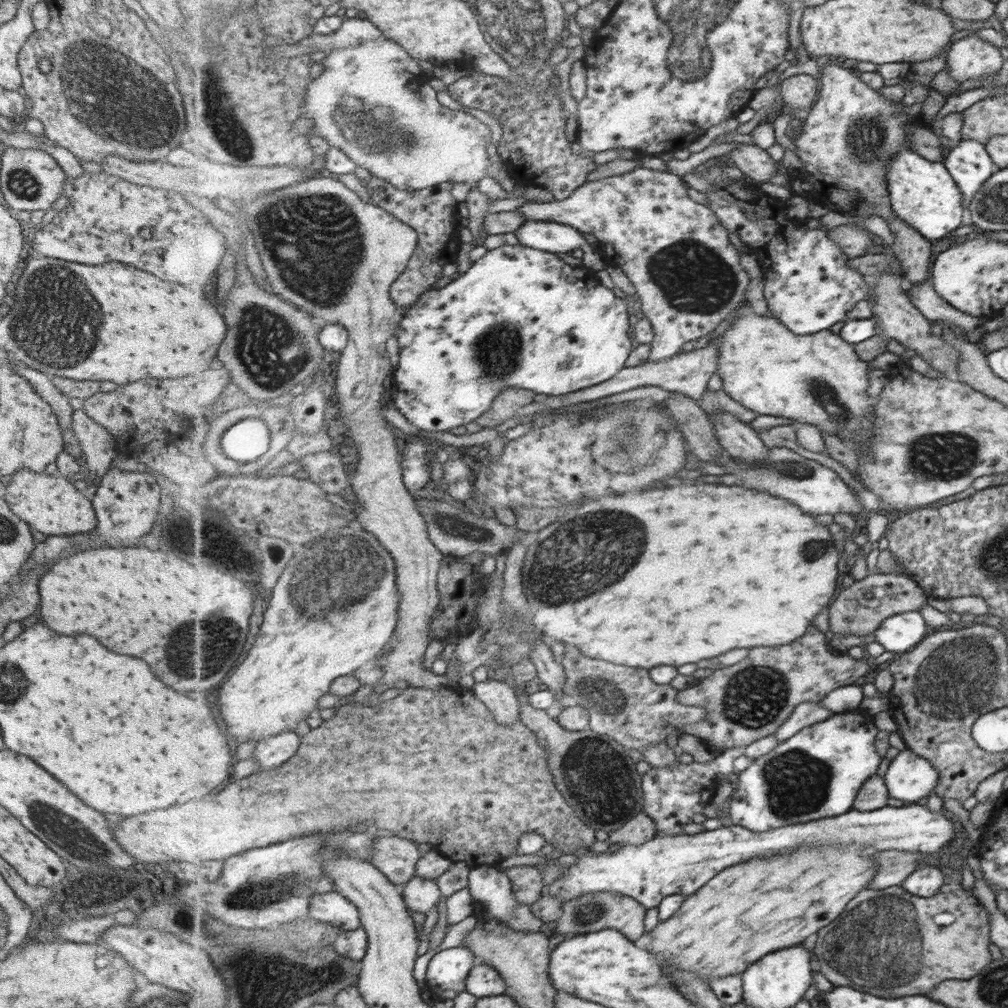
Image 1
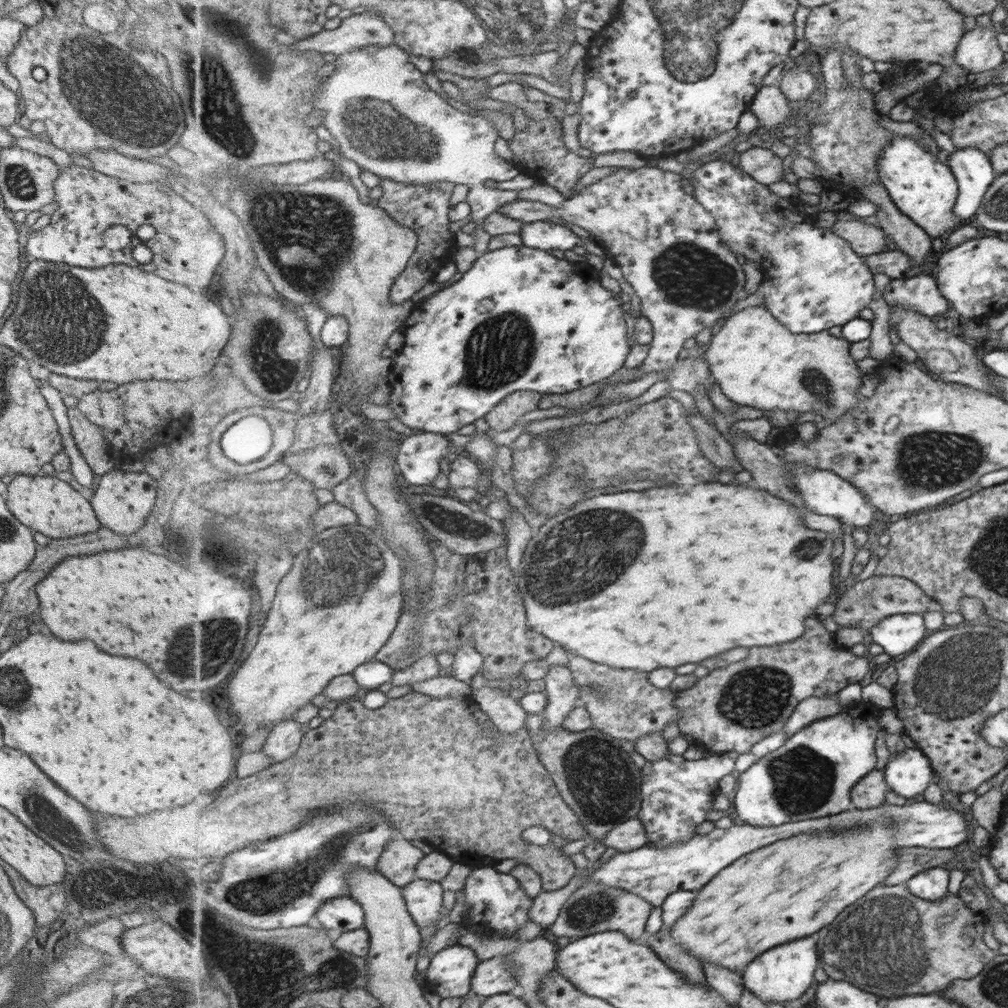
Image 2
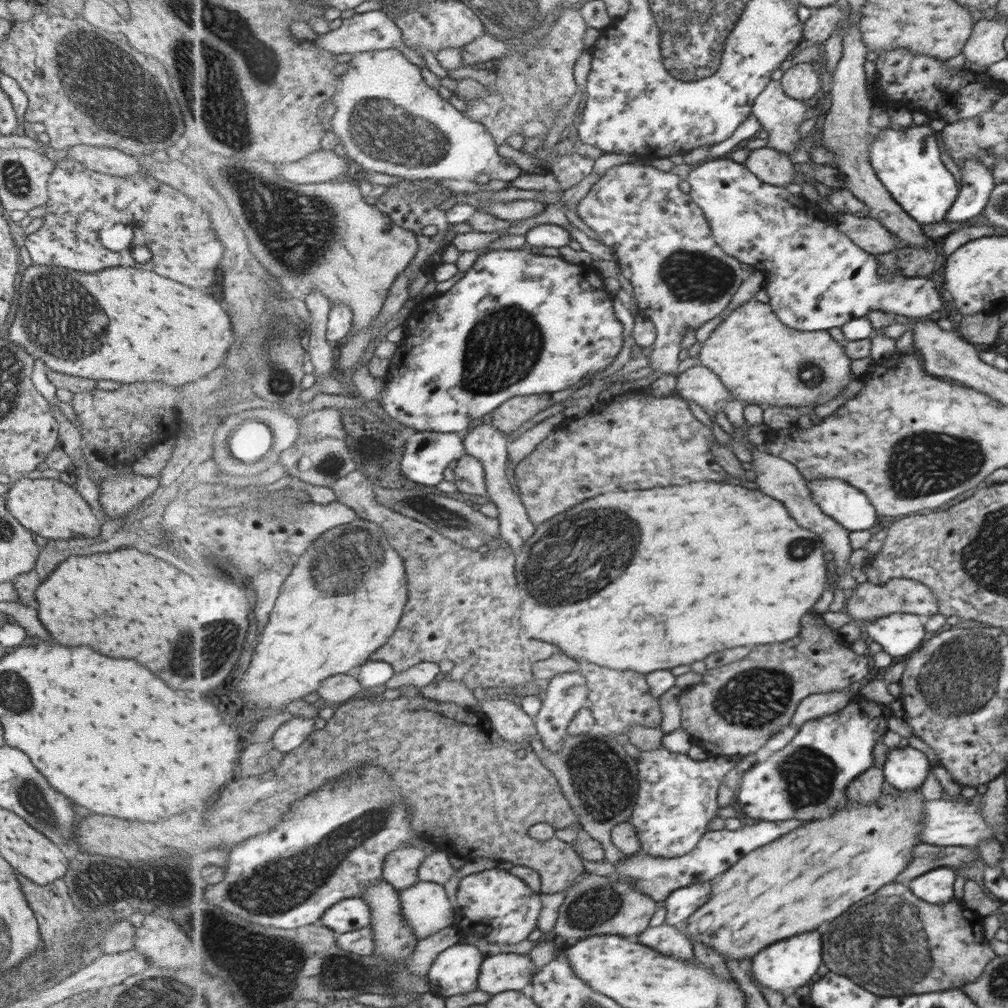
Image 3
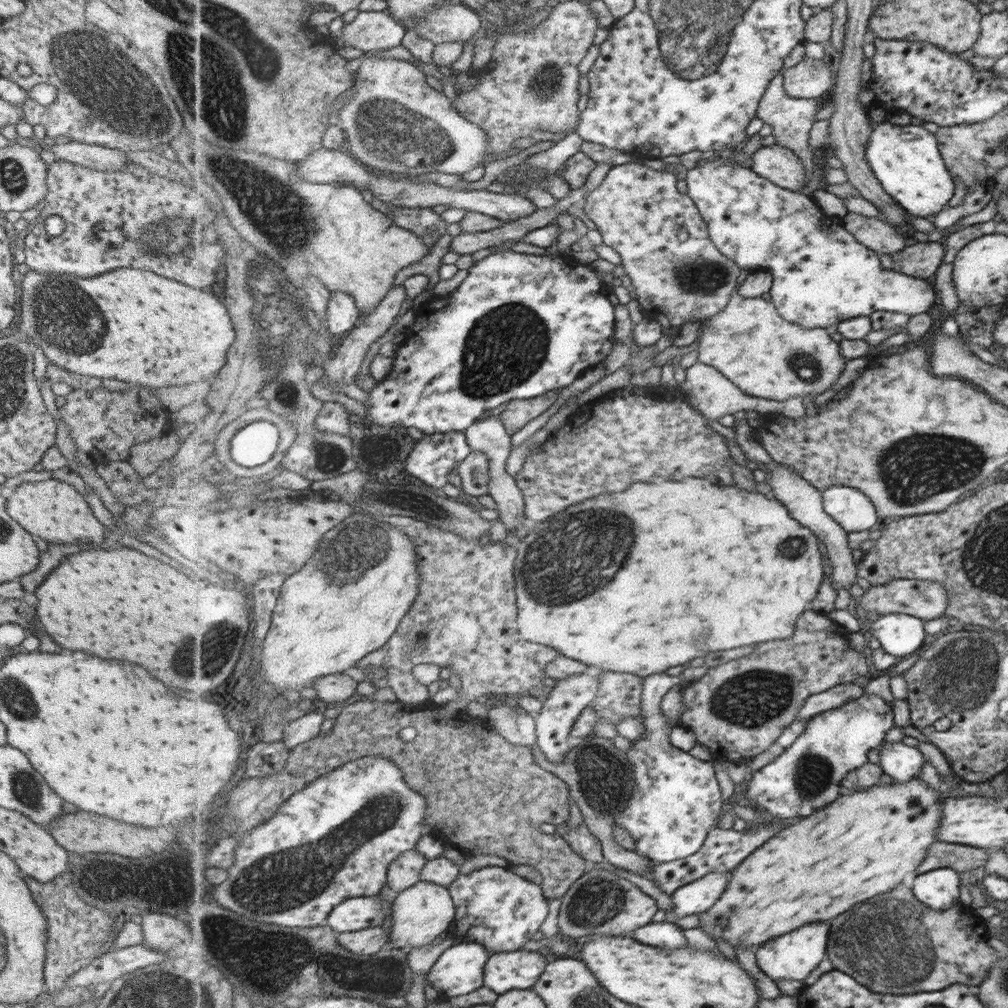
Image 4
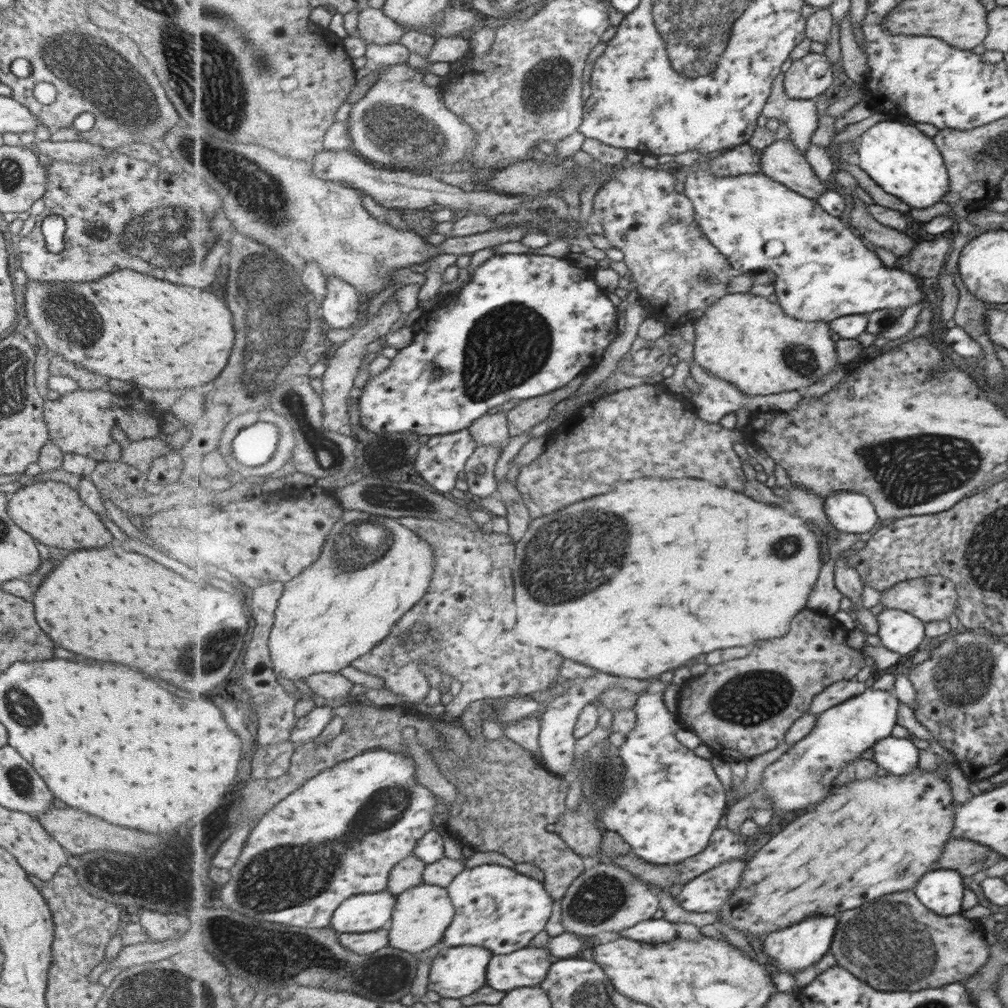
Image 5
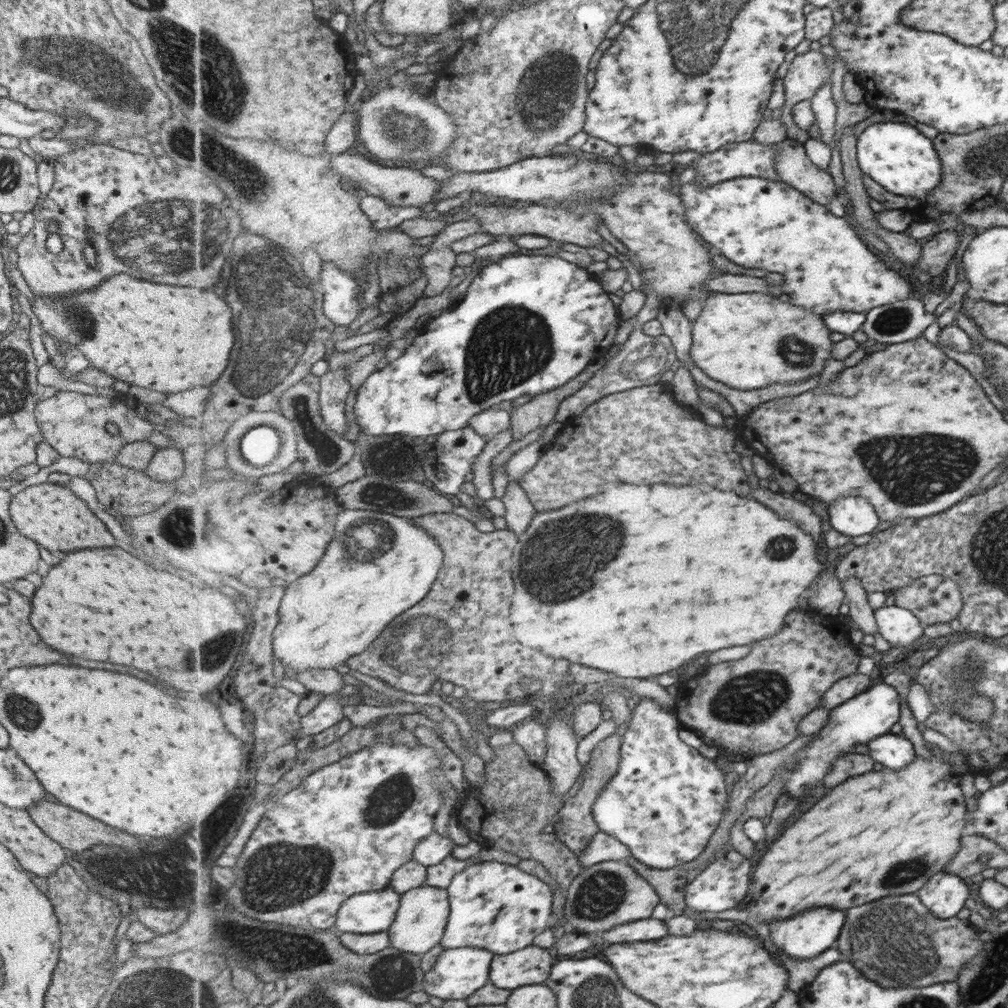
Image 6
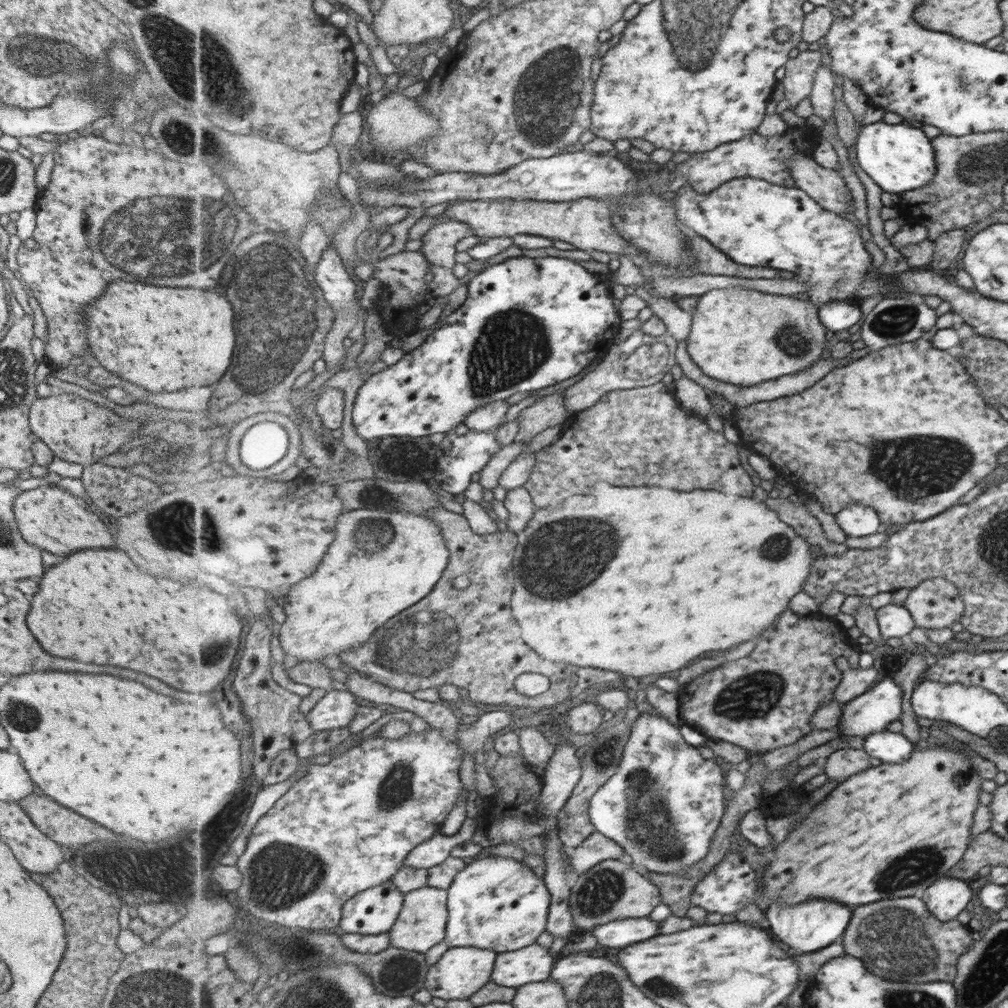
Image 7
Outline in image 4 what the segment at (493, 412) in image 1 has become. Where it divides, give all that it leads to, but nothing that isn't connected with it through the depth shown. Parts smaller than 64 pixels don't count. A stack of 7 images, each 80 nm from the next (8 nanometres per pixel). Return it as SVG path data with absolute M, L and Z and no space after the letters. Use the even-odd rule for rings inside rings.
M551 391L543 396L533 397L532 399L515 399L509 401L507 408L499 413L499 418L503 424L509 428L509 434L519 432L525 428L531 420L547 412L557 398L560 391Z

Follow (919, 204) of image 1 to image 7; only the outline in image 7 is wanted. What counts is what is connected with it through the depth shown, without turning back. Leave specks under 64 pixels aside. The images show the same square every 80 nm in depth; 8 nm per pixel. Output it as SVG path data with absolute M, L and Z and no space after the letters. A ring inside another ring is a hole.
M879 121L860 128L856 159L861 171L865 172L882 191L899 194L924 187L934 179L933 150L929 138L925 138L919 130L919 125L915 130L915 127L903 126L903 122L887 124Z

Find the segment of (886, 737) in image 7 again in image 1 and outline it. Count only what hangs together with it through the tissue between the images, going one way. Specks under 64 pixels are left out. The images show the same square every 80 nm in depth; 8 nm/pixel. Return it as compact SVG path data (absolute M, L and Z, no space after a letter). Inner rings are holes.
M907 748L894 753L895 757L883 774L888 796L904 803L917 802L919 798L929 796L940 777L932 763Z

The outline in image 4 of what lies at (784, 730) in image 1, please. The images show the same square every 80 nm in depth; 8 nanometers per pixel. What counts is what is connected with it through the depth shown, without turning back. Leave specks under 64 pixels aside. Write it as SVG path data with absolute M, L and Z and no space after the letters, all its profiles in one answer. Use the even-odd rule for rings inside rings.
M847 683L840 684L835 688L828 689L825 692L810 696L805 702L804 707L800 710L800 716L798 719L803 721L809 721L815 718L822 712L833 710L835 708L841 708L852 700L857 700L858 696L864 693L863 688L857 686L857 684Z

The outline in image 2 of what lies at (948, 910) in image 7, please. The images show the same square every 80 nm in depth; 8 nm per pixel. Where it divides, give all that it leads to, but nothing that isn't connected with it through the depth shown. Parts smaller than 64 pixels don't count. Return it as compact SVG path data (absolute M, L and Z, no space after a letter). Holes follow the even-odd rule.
M941 867L929 868L911 876L905 885L913 896L923 900L941 899L947 893L947 872Z

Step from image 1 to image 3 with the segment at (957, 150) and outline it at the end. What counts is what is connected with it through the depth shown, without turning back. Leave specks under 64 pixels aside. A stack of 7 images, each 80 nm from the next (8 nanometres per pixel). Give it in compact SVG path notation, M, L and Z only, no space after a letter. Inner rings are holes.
M969 159L969 164L960 165L961 173L960 195L957 195L956 202L949 207L945 215L945 222L963 222L979 215L983 206L986 205L989 193L994 182L992 173L983 168L981 162Z

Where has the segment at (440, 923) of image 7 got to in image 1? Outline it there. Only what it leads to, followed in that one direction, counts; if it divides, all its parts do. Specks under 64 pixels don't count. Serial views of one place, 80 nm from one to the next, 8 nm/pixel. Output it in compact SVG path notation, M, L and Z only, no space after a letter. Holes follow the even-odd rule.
M416 875L402 889L406 904L413 912L427 914L442 897L441 889L435 880Z

